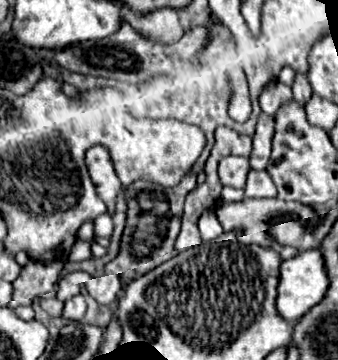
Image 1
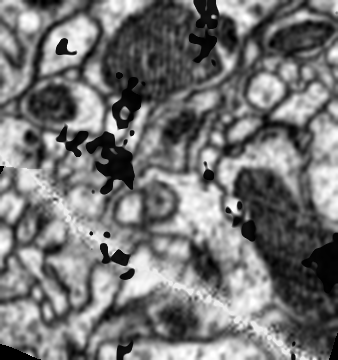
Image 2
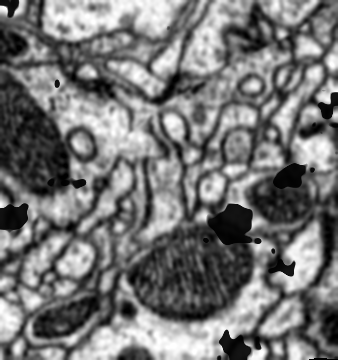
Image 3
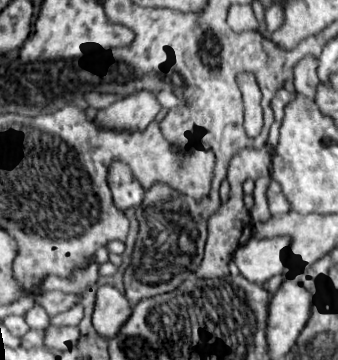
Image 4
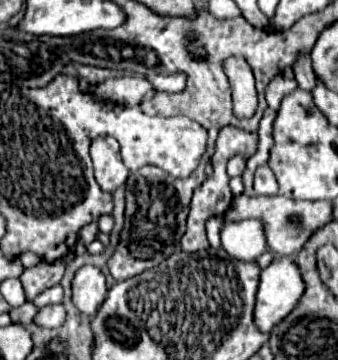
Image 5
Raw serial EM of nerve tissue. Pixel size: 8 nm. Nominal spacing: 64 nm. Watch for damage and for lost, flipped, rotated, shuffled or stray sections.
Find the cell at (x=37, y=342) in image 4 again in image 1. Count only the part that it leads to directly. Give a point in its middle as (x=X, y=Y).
(x=55, y=307)

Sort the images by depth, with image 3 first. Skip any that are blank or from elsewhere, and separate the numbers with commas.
3, 2, 1, 5, 4

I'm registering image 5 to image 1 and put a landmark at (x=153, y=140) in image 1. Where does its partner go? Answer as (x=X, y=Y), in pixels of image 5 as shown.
(x=160, y=137)

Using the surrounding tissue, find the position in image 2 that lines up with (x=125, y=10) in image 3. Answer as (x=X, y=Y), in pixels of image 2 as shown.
(x=165, y=352)

